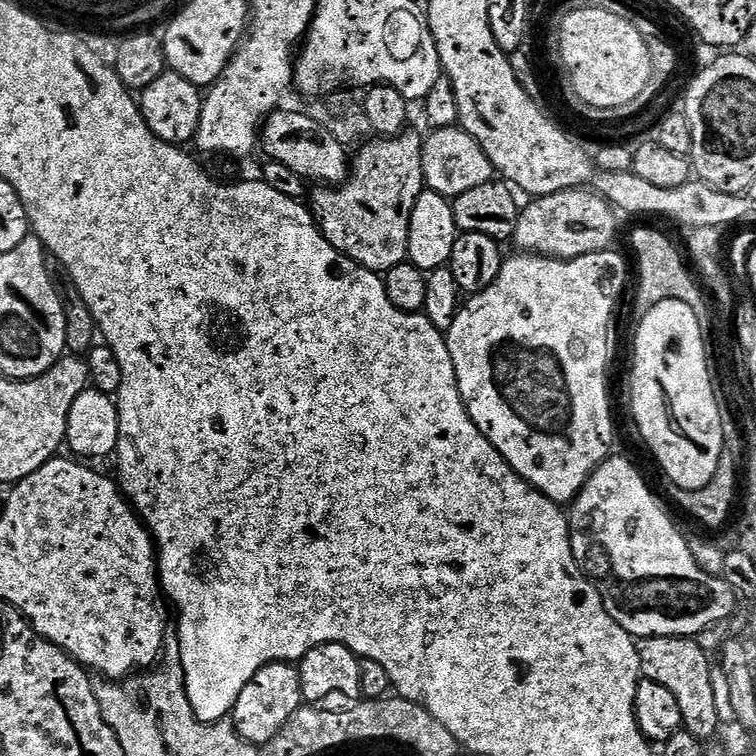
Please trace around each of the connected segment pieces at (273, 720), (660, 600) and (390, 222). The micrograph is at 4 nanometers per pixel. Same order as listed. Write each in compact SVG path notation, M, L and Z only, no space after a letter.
M277 662L267 664L246 682L246 690L238 694L236 705L232 707L230 719L236 728L236 735L249 743L263 746L290 722L290 718L305 703L302 694L302 682L300 681L300 670L295 663Z
M609 455L608 459L602 461L590 474L590 478L582 486L582 490L570 505L570 515L568 516L568 527L572 533L572 553L576 559L577 566L584 571L584 575L592 581L600 590L600 596L604 599L606 610L622 630L626 630L633 638L643 638L646 636L686 636L689 638L699 637L699 632L704 632L707 628L712 628L715 624L720 624L738 605L738 598L730 590L730 586L723 578L711 576L702 571L698 562L694 562L694 554L690 554L690 546L686 536L676 529L674 521L668 517L668 512L656 501L656 496L652 493L650 485L644 481L644 476L627 460L624 456Z
M405 130L399 136L391 138L373 139L373 144L368 144L360 153L355 153L354 159L350 164L350 175L343 184L339 186L324 186L319 189L320 193L313 198L310 203L310 211L316 218L316 223L320 225L320 232L330 242L330 246L334 246L342 255L348 256L355 264L361 264L364 268L368 268L371 272L383 274L389 272L394 266L405 263L408 260L408 227L410 226L410 214L414 210L414 202L418 202L418 198L426 191L424 182L424 171L422 170L422 143L421 133L412 132L413 130Z

